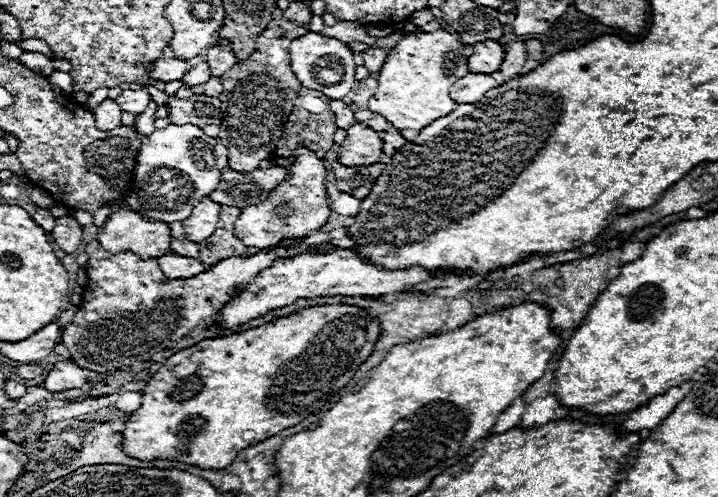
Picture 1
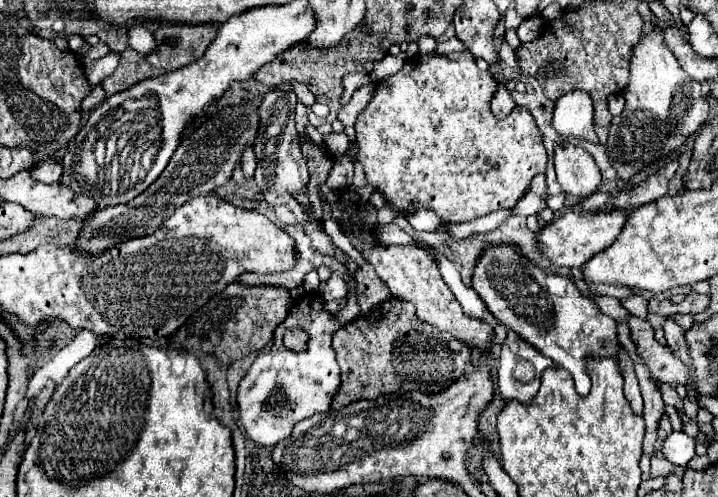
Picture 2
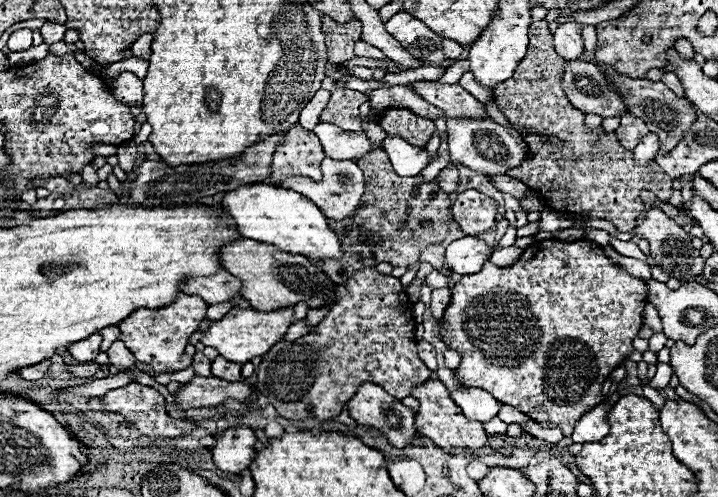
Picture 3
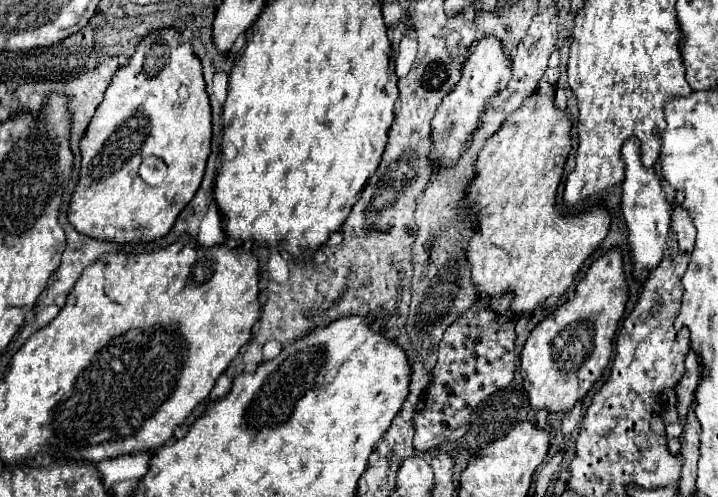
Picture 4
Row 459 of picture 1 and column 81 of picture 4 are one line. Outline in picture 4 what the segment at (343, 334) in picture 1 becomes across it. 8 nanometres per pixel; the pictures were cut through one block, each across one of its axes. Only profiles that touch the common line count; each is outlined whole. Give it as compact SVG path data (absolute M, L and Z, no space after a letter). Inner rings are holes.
M158 30L148 34L138 44L138 50L130 62L114 74L104 92L100 108L96 108L96 116L92 116L92 124L88 124L88 132L84 132L84 140L80 140L82 168L68 206L68 222L84 236L114 244L160 240L170 232L178 214L192 200L202 182L204 166L210 154L210 138L210 102L204 90L202 66L192 52L192 44L188 40L180 40L174 30ZM146 156L158 156L168 166L166 180L156 188L144 184L138 174L140 162Z

